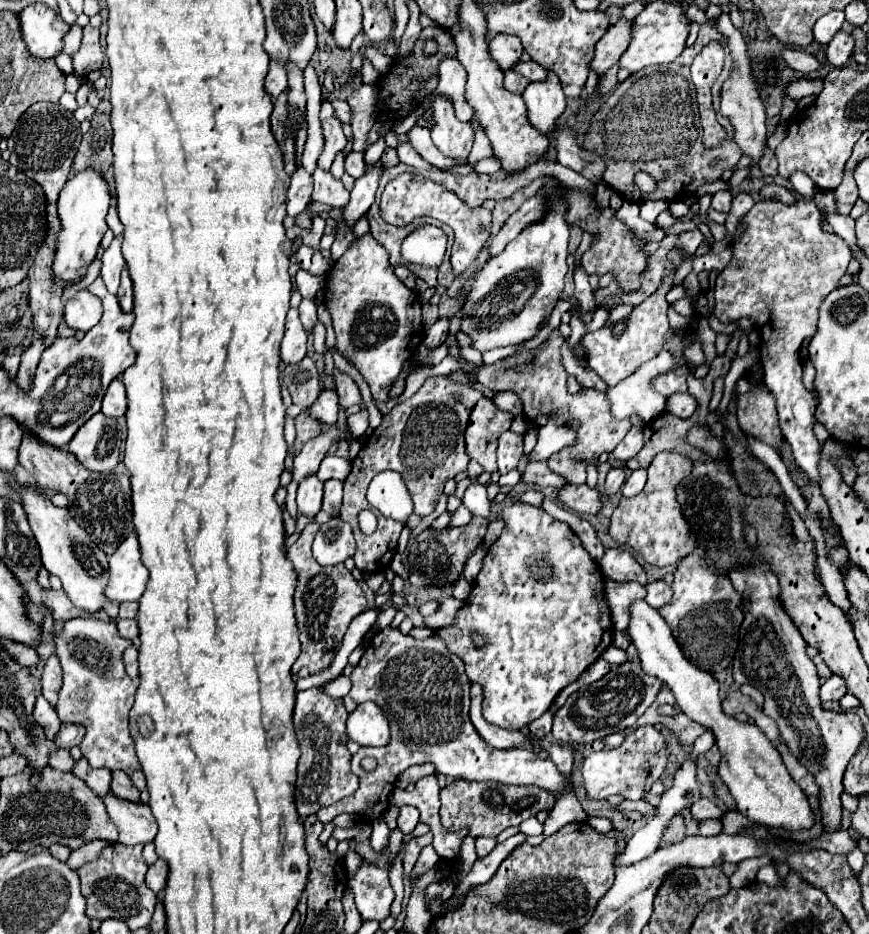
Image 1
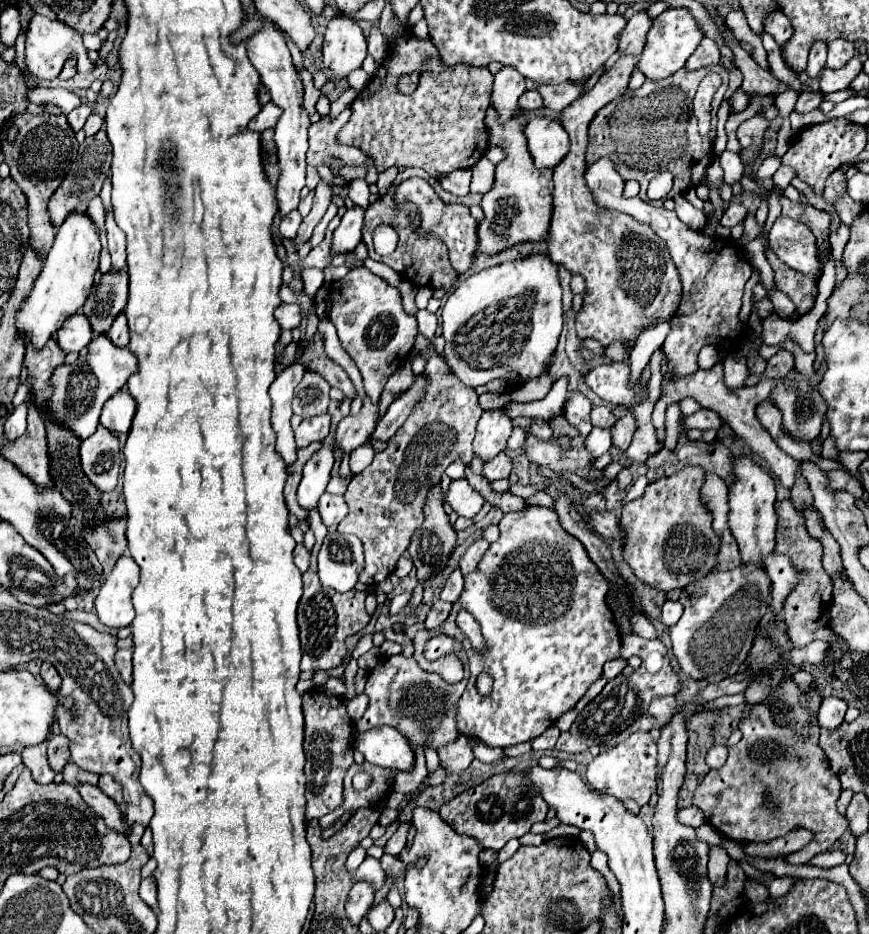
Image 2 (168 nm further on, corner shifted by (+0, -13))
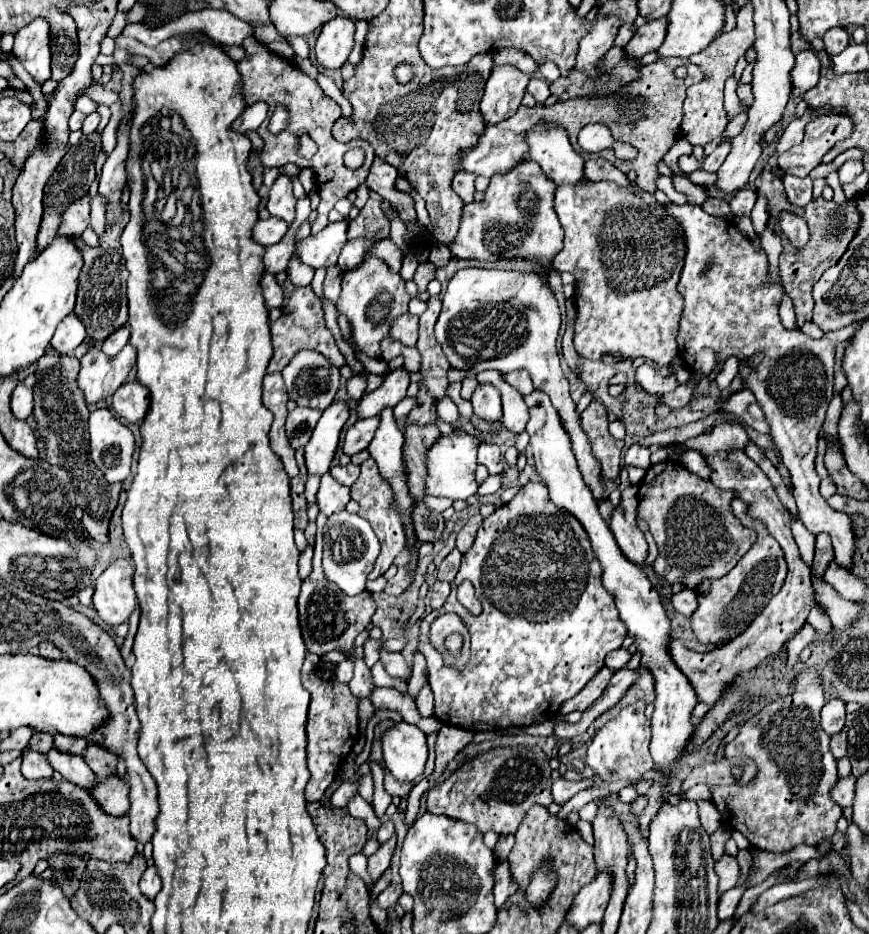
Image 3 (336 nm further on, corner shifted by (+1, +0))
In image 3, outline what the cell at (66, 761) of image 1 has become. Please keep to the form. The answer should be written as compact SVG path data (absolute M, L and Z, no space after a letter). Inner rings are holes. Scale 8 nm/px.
M34 750L22 752L22 776L28 780L52 778L52 766L48 766L48 758L44 754L36 754Z

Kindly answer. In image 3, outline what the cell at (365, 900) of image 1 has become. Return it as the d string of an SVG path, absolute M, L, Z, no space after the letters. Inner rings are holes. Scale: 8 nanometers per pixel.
M392 884L392 886L388 886L388 888L376 898L376 904L378 904L382 910L388 910L388 908L392 908L392 906L398 902L400 894L402 894L402 888Z

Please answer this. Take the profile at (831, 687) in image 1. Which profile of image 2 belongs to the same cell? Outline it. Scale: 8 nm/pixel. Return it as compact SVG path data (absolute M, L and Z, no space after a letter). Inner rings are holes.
M825 697L821 701L821 711L819 711L819 725L823 729L835 731L841 727L841 723L845 721L845 711L847 711L847 703L843 699L837 697Z

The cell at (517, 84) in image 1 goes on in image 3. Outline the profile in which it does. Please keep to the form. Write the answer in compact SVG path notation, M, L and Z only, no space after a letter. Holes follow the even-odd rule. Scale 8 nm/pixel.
M532 78L532 80L528 82L528 88L526 88L526 90L536 98L538 104L544 104L544 100L550 96L548 82L544 82L544 80L536 80L536 78Z

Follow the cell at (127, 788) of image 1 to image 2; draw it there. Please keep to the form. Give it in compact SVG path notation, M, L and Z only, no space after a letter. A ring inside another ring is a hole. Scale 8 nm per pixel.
M99 775L99 783L97 783L97 787L99 787L105 795L109 795L111 799L115 799L117 803L121 803L121 805L123 805L121 785L119 785L111 775Z

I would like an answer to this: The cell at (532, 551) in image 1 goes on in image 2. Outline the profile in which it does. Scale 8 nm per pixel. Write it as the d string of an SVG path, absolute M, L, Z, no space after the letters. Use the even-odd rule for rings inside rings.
M525 507L523 511L507 513L499 521L499 531L501 531L499 539L489 545L477 569L465 575L463 593L455 601L445 623L441 623L433 631L427 631L427 629L417 631L417 635L413 637L413 647L415 647L415 659L421 669L435 672L433 661L423 657L423 647L427 639L431 639L437 633L463 639L465 651L469 655L471 677L465 693L457 701L457 733L479 739L489 747L503 749L503 747L539 737L565 711L573 709L577 701L587 693L591 683L595 683L601 677L603 665L619 657L621 635L619 635L615 617L605 603L609 583L605 583L597 567L589 563L589 555L581 547L579 539L573 545L565 537L561 537L565 535L565 531L561 529L557 521L557 513L553 509ZM555 547L557 549L561 547L561 549L557 551ZM535 553L541 553L541 561L533 561ZM461 607L465 607L469 613L475 615L475 619L479 619L483 629L483 639L487 643L485 653L473 651L467 637L459 631L455 617ZM481 673L487 673L489 677L493 677L493 689L489 695L479 695L477 691L477 677Z

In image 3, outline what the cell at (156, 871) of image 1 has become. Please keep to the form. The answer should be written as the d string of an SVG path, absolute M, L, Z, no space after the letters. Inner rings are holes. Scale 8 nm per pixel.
M148 866L148 868L144 870L142 878L140 878L140 890L144 892L146 898L154 900L154 896L158 894L160 888L162 888L162 886L160 886L160 878L158 878L158 874L156 874L156 868L154 868L154 866Z

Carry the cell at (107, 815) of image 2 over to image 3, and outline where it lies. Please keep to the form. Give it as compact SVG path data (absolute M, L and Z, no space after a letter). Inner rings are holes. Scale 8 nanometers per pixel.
M52 748L48 752L48 762L52 764L54 770L58 770L64 776L64 780L68 780L68 782L72 782L84 790L92 790L94 784L98 784L98 778L88 768L88 764L84 762L82 756L62 754L56 748Z

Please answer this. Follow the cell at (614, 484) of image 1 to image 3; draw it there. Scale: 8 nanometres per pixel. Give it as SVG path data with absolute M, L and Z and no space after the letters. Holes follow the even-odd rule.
M630 446L624 456L624 466L636 466L636 468L648 468L650 466L650 450L644 446Z

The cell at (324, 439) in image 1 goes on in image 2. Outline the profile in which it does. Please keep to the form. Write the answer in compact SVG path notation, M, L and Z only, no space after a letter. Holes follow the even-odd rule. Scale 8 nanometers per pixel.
M365 397L363 407L357 415L347 415L341 419L335 433L335 443L341 445L343 453L351 453L353 449L365 443L369 433L373 433L377 419L379 419L379 403L373 403L369 397Z

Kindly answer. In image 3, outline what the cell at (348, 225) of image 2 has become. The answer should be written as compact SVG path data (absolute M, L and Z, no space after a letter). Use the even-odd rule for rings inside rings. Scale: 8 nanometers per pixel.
M340 220L328 224L320 234L308 236L296 244L296 254L300 250L300 260L312 268L330 268L338 262L340 250L348 242L348 222Z

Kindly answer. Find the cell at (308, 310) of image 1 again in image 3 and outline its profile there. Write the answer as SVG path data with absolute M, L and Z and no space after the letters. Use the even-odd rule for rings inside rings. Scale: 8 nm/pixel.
M264 272L264 276L262 276L262 292L264 292L264 300L266 300L268 308L282 308L284 306L286 294L270 272Z

